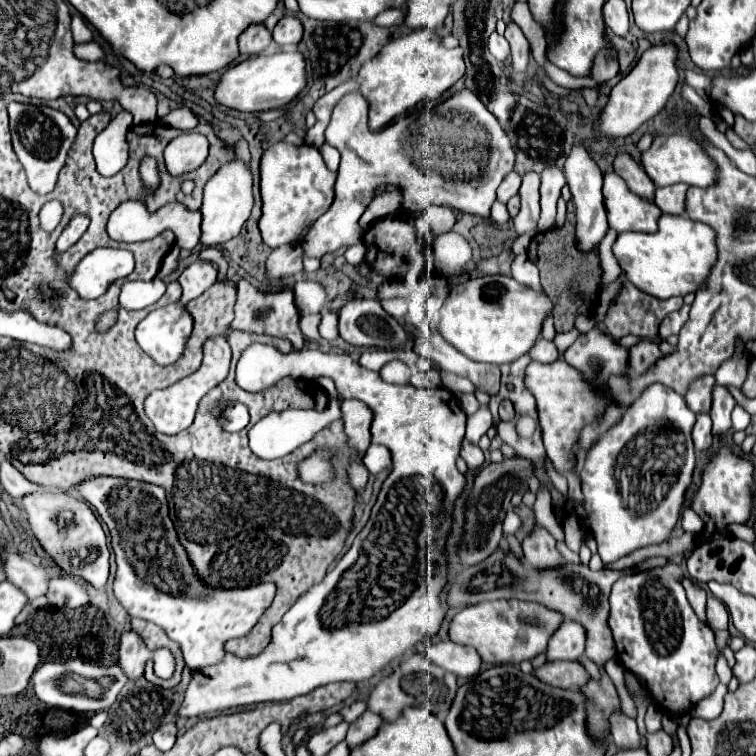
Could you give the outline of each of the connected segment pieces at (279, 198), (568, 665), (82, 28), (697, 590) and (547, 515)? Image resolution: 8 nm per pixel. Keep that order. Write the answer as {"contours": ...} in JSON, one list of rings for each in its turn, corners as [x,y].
{"contours":[[[[272,145],[260,163],[260,193],[262,193],[262,219],[260,231],[262,239],[270,247],[280,247],[286,243],[300,243],[310,225],[328,211],[334,199],[336,173],[324,165],[320,151],[312,145]]],[[[578,661],[544,663],[532,673],[540,677],[544,683],[552,687],[564,687],[564,689],[578,689],[588,681],[588,671]]],[[[72,11],[72,35],[74,35],[74,41],[76,41],[76,43],[92,41],[92,33],[90,33],[86,21],[84,21],[82,15],[76,13],[76,11]]],[[[684,579],[684,589],[688,595],[688,601],[692,605],[692,609],[696,611],[696,615],[700,617],[702,623],[706,623],[706,591],[692,579]]],[[[540,481],[542,489],[538,491],[536,495],[536,505],[534,505],[534,515],[536,515],[536,521],[546,527],[556,541],[564,541],[564,531],[562,531],[562,525],[556,521],[554,513],[552,513],[552,503],[550,503],[550,491],[546,487],[544,481]]]]}

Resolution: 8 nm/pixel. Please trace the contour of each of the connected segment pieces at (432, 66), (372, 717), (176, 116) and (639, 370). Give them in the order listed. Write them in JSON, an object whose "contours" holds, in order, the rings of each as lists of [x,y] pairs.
{"contours":[[[[418,29],[404,37],[386,43],[380,53],[364,63],[358,75],[338,85],[334,91],[326,93],[316,105],[314,115],[328,115],[336,105],[336,97],[346,93],[360,93],[368,101],[368,125],[372,131],[380,131],[394,117],[412,109],[424,99],[438,99],[446,89],[450,89],[464,75],[464,59],[460,47],[442,47],[442,37],[430,29]]],[[[372,711],[362,713],[354,723],[350,723],[350,729],[348,729],[348,735],[346,735],[346,743],[348,743],[350,747],[356,747],[356,745],[364,743],[364,741],[370,739],[372,735],[376,735],[380,723],[382,723],[380,715],[372,713]]],[[[178,107],[174,111],[170,111],[166,117],[162,117],[162,123],[164,125],[179,129],[187,130],[193,129],[198,125],[198,119],[194,117],[194,113],[186,107]]],[[[644,339],[630,349],[630,369],[632,369],[632,373],[642,375],[648,367],[652,367],[662,357],[664,357],[664,353],[660,351],[658,343]]]]}

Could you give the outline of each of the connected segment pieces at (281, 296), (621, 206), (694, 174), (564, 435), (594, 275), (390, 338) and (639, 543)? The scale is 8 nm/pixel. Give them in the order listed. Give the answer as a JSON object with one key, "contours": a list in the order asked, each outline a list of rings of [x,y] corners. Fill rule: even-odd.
{"contours":[[[[246,279],[238,281],[238,299],[236,299],[236,305],[234,305],[234,319],[230,323],[230,329],[288,339],[292,343],[294,351],[296,351],[296,349],[304,347],[304,335],[298,327],[298,317],[300,315],[298,315],[298,309],[294,305],[294,293],[290,289],[270,293],[270,291],[256,289]]],[[[614,171],[604,173],[604,207],[608,213],[610,229],[622,231],[656,231],[660,209],[628,191],[624,179]]],[[[656,135],[650,149],[642,151],[640,165],[656,187],[666,187],[666,185],[674,185],[674,183],[708,187],[716,181],[716,165],[702,151],[702,147],[686,135]]],[[[560,359],[554,363],[548,363],[548,365],[530,361],[530,365],[526,367],[524,383],[526,383],[526,389],[534,395],[536,405],[538,405],[538,419],[540,419],[540,427],[542,427],[546,455],[552,459],[554,469],[558,473],[562,473],[568,463],[568,451],[578,441],[576,435],[580,433],[580,429],[584,425],[594,423],[602,415],[602,411],[606,407],[606,399],[602,399],[602,395],[594,393],[592,385],[588,385],[584,381],[580,371],[576,371],[566,361],[560,361]]],[[[570,209],[570,219],[566,221],[566,225],[562,229],[550,229],[550,231],[542,231],[536,237],[532,237],[530,247],[528,247],[528,259],[534,261],[534,265],[540,269],[540,281],[544,291],[548,293],[548,297],[554,303],[554,327],[558,333],[570,331],[574,327],[574,319],[580,313],[580,305],[584,303],[584,297],[594,297],[594,301],[598,301],[598,293],[600,293],[600,259],[598,259],[598,251],[592,253],[580,253],[574,247],[574,219],[572,219],[572,209]],[[570,281],[578,281],[582,287],[582,297],[580,299],[572,299],[568,293],[568,283]]],[[[354,299],[338,311],[340,337],[358,347],[400,349],[408,341],[402,325],[376,299]]],[[[654,383],[626,409],[622,421],[606,431],[588,451],[582,467],[582,493],[586,497],[584,507],[588,511],[586,525],[598,543],[598,555],[604,565],[618,561],[640,547],[666,541],[674,525],[680,521],[684,493],[694,471],[692,427],[692,411],[688,407],[676,407],[676,399],[666,399],[666,391],[660,391],[660,385]]]]}

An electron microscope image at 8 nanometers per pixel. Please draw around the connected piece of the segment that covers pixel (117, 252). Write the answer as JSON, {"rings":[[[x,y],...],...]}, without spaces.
{"rings":[[[94,249],[88,253],[70,277],[70,285],[84,297],[100,297],[108,283],[128,276],[134,269],[134,257],[122,249]]]}

